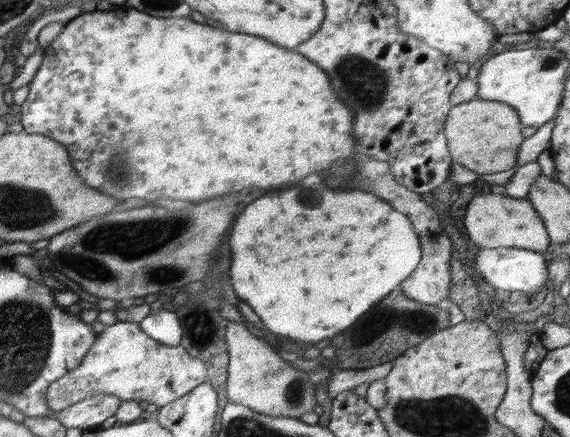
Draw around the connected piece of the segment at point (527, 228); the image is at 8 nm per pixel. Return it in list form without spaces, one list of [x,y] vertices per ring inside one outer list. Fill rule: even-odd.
[[[495,193],[474,196],[466,207],[464,225],[469,238],[480,248],[521,248],[543,253],[551,243],[543,219],[537,214],[528,197],[512,198]]]

